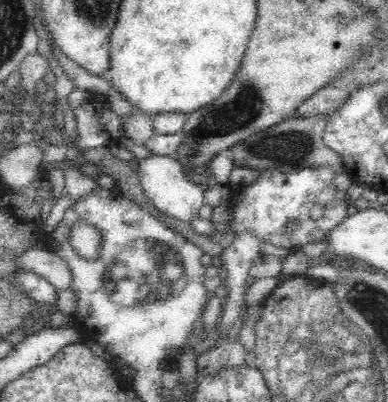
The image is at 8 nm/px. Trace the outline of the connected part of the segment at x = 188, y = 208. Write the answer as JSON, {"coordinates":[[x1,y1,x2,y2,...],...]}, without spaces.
{"coordinates":[[155,154,144,160,135,160,134,169,140,180,140,186,144,189,147,198,151,200,150,208,153,211,159,210,166,216,174,217,189,225,193,219,199,216,199,209,205,204,203,192,206,187,202,187,192,176,192,172,185,169,178,159]]}

